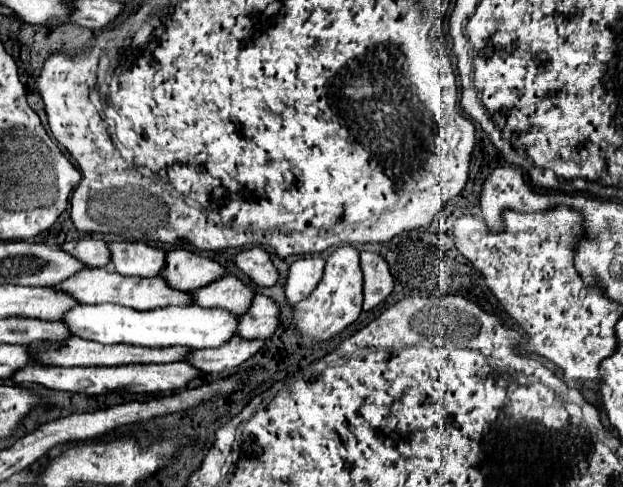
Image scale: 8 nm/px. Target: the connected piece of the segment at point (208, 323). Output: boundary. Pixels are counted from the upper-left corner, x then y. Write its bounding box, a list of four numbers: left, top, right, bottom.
[60,305,238,347]

